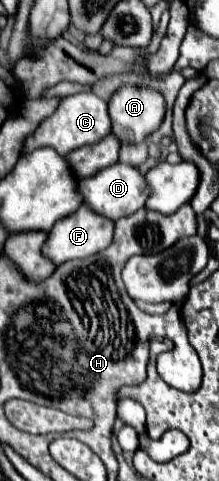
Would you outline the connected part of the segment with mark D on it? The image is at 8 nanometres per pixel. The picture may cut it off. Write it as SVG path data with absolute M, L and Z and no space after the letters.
M116 163L116 165L107 167L92 177L80 179L78 193L82 195L82 203L90 211L94 211L106 219L116 221L116 219L132 215L140 207L144 207L144 199L148 197L148 187L144 185L144 175L136 167Z

